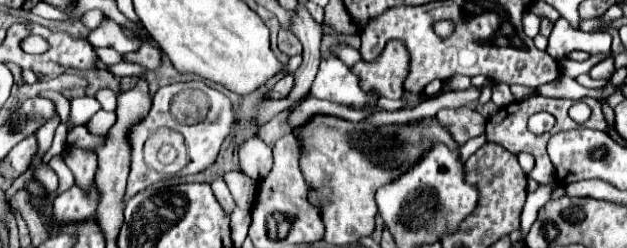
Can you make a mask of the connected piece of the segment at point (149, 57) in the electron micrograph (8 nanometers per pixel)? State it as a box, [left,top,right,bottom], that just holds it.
[124,35,162,71]

